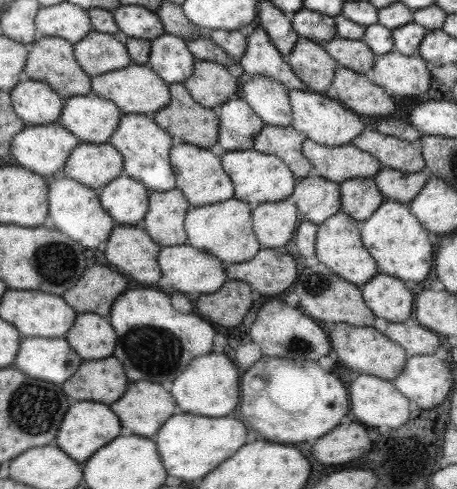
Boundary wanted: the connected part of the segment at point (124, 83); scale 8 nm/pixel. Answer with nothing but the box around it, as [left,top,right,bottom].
[90,62,170,116]

